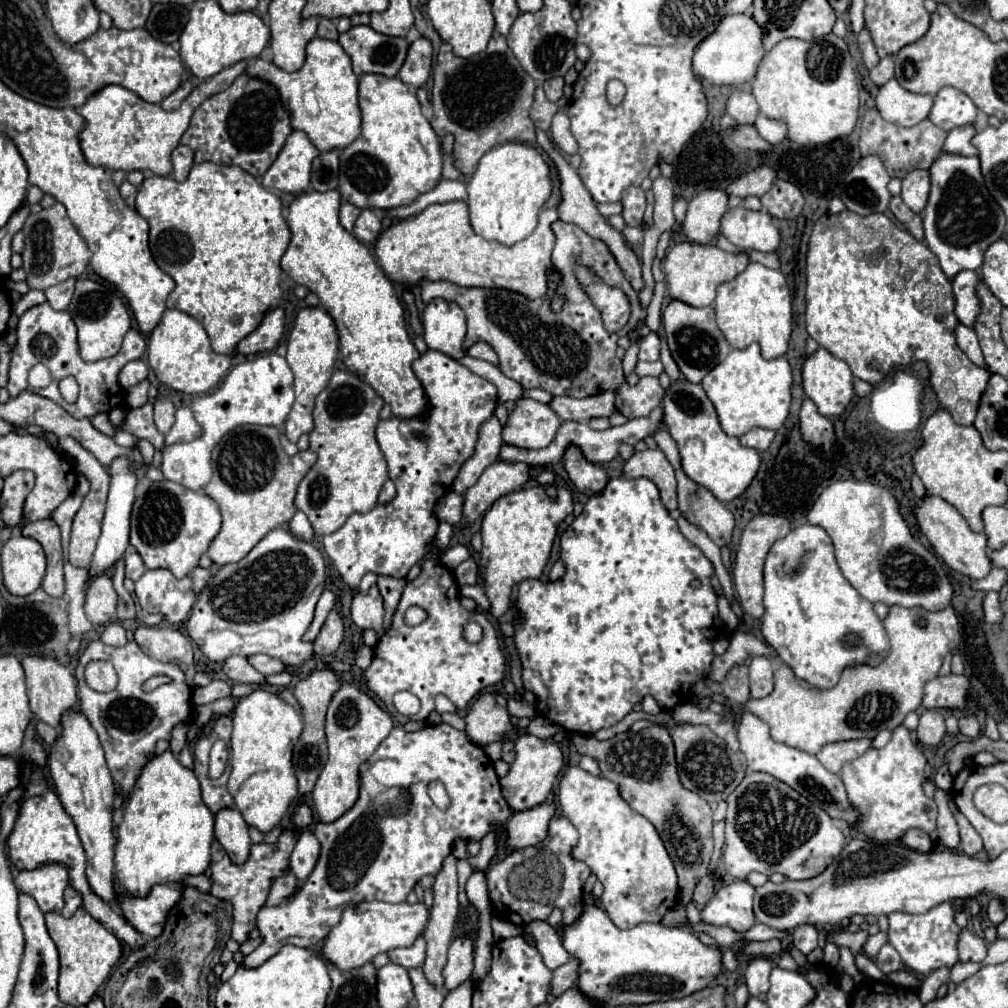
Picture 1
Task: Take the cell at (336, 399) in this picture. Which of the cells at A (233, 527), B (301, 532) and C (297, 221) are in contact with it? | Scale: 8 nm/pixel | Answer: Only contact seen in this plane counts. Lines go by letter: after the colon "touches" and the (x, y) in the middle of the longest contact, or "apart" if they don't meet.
A: touches (304, 476)
B: touches (308, 520)
C: touches (365, 382)

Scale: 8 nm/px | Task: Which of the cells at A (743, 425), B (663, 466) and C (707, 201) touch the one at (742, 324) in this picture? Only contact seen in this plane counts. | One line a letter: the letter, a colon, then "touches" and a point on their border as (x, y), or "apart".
A: touches (759, 351)
B: apart
C: apart

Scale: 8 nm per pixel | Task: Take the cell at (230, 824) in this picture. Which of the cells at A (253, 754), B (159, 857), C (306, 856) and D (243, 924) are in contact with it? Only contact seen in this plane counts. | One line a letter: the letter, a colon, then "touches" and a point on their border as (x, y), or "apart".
A: touches (242, 815)
B: touches (213, 826)
C: apart
D: touches (229, 856)

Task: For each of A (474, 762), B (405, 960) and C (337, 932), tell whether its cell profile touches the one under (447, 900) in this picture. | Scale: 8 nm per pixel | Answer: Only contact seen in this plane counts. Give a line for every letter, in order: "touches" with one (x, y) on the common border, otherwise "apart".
A: touches (442, 863)
B: touches (425, 950)
C: touches (426, 923)

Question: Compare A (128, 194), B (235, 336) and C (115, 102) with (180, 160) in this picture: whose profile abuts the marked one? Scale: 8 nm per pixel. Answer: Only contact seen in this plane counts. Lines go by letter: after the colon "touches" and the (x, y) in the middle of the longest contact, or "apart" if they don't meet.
A: apart
B: touches (185, 178)
C: touches (171, 160)

